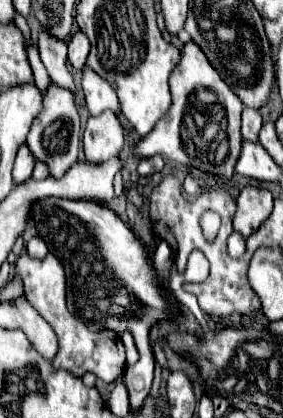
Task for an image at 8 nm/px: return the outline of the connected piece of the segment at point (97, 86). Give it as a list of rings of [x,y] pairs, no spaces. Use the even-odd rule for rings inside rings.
[[[83,66],[83,94],[85,94],[85,104],[89,114],[101,114],[103,110],[111,110],[119,114],[119,100],[109,82],[95,74],[89,66]]]

